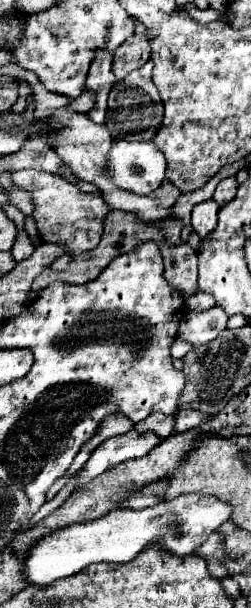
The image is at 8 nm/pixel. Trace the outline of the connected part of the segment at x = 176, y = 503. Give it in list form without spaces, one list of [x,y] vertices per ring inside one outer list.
[[[182,494],[174,500],[164,500],[158,506],[146,510],[118,508],[98,520],[72,524],[68,528],[50,532],[46,538],[36,542],[36,546],[32,546],[30,556],[24,560],[24,572],[30,584],[48,586],[60,578],[78,574],[82,568],[96,562],[130,562],[150,544],[162,544],[168,552],[186,556],[202,546],[212,532],[216,532],[226,520],[230,520],[230,516],[230,504],[206,494]]]

